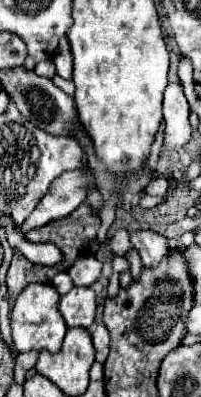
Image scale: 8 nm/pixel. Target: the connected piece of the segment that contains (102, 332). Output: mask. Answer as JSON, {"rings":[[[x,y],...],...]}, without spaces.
{"rings":[[[104,323],[94,325],[94,329],[92,329],[90,333],[92,333],[94,349],[96,349],[96,361],[98,361],[98,363],[104,363],[104,361],[106,361],[106,357],[108,357],[110,333],[108,333],[108,329],[106,329],[106,325],[104,325]]]}

